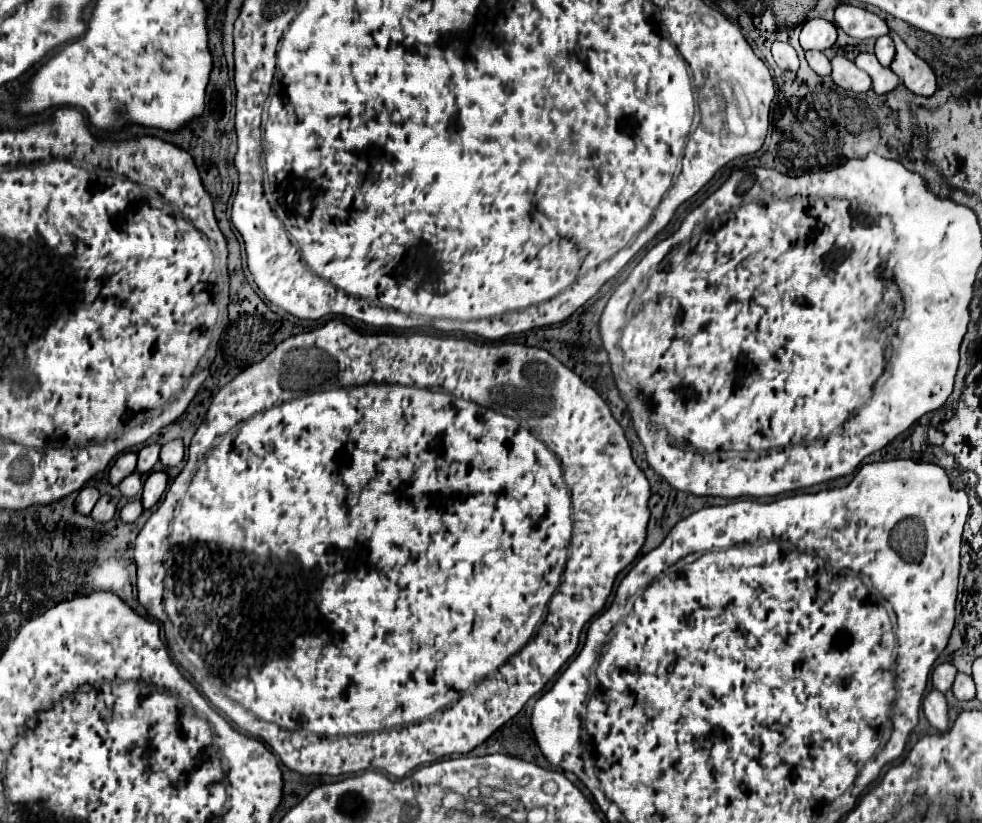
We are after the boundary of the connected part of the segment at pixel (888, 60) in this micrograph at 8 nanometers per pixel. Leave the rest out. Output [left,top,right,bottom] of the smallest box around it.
[874,36,894,68]

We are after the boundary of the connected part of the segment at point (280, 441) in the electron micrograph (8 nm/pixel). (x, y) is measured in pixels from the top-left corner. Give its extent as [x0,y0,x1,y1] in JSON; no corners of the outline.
[134,316,650,778]

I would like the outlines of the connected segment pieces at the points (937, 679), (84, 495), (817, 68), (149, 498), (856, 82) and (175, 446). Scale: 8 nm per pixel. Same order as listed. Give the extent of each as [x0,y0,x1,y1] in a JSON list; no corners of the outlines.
[[932,664,956,692],[76,486,100,514],[806,50,830,76],[142,468,168,510],[832,56,872,92],[160,440,184,468]]

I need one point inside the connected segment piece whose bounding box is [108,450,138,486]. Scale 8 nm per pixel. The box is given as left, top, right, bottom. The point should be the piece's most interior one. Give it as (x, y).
(126, 464)

